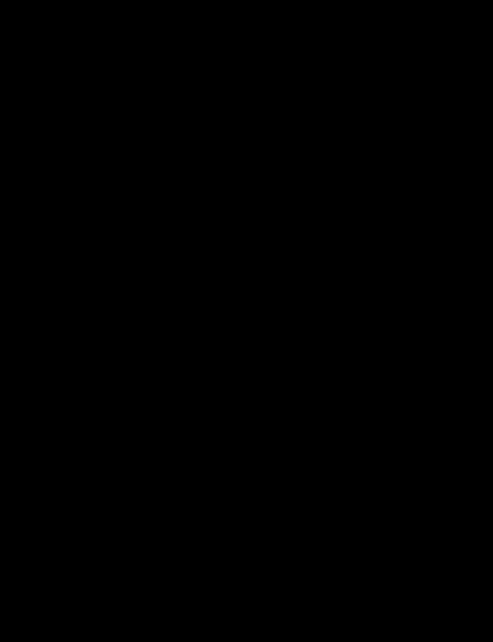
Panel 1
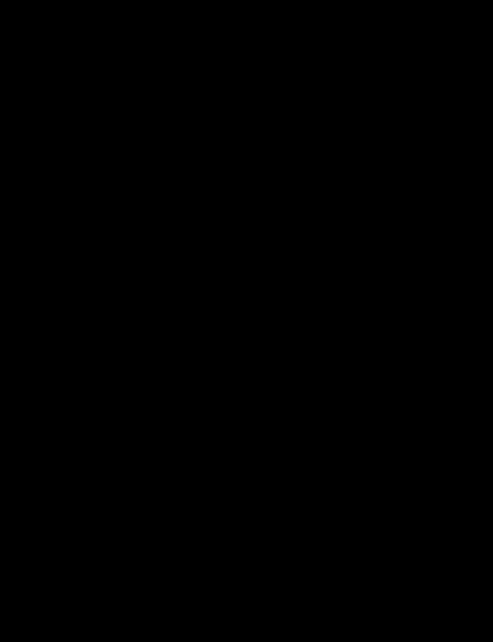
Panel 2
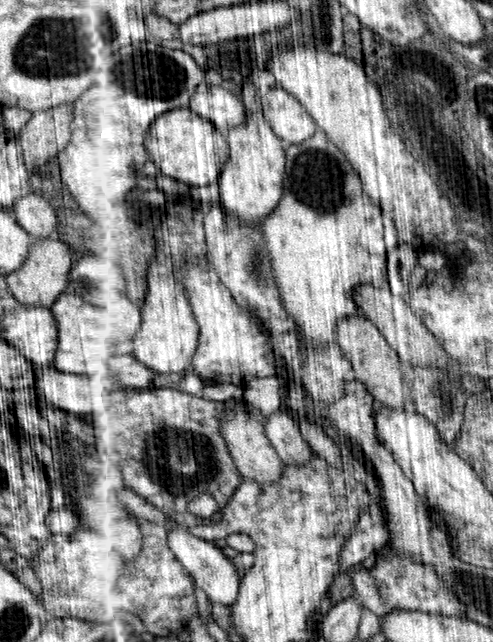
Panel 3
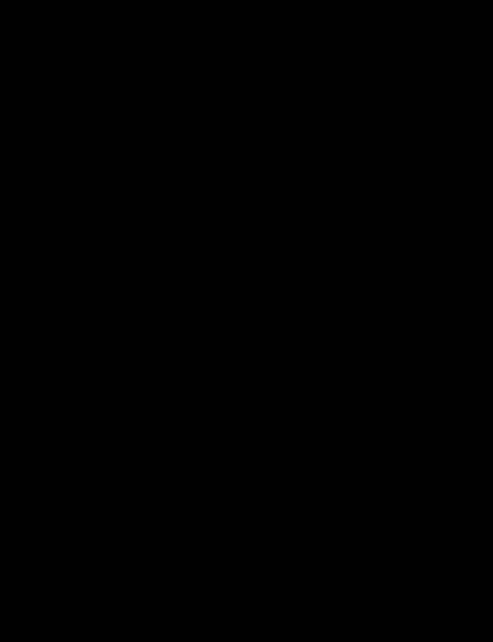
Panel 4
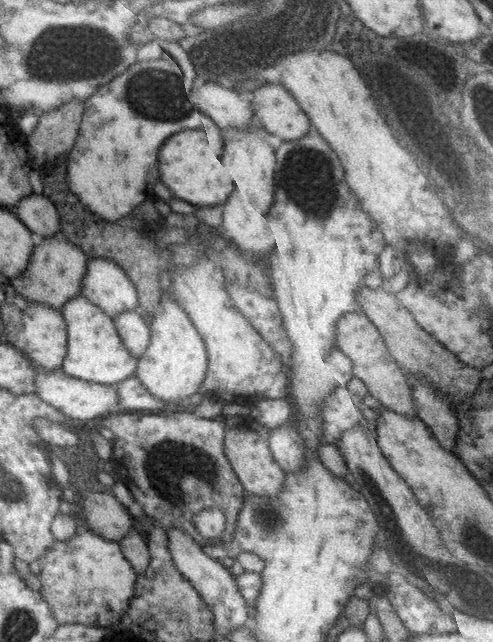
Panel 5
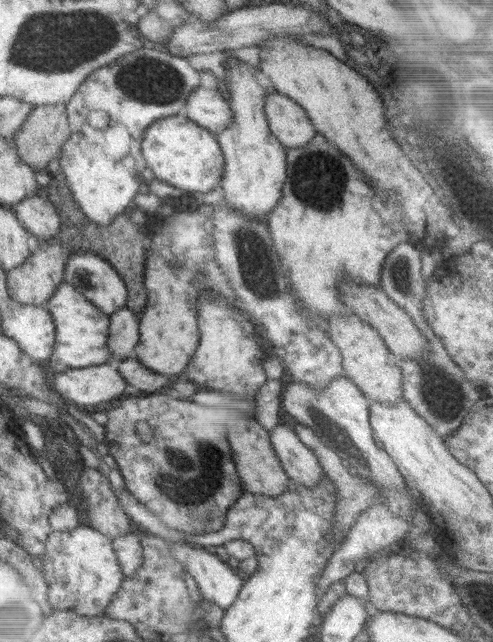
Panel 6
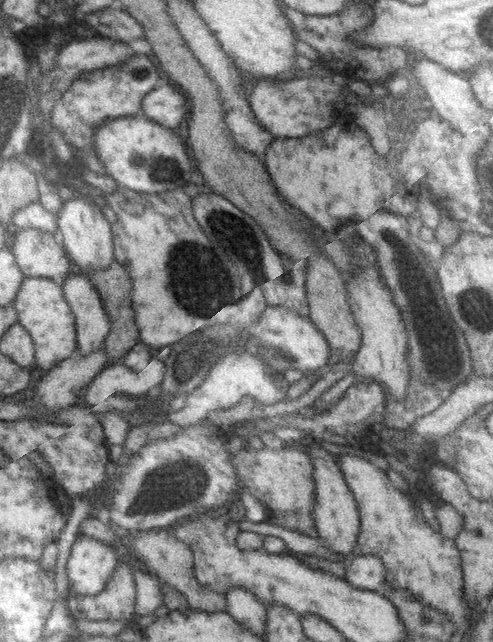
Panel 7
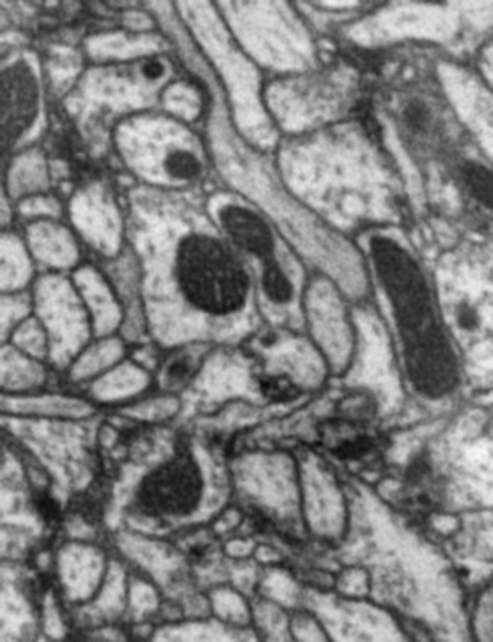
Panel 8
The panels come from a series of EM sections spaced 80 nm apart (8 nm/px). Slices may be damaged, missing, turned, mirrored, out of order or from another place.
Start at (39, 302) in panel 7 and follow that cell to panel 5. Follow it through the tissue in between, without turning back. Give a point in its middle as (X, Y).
(96, 353)

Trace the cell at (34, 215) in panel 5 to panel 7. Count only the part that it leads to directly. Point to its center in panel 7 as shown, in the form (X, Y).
(38, 254)

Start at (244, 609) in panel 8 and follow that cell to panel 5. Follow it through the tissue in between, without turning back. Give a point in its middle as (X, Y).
(217, 585)

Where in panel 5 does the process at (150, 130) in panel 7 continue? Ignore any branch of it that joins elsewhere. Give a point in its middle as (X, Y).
(195, 166)

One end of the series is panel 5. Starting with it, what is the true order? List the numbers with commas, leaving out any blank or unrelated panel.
5, 3, 6, 8, 7

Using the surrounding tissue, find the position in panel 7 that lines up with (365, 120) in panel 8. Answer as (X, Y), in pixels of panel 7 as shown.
(354, 127)

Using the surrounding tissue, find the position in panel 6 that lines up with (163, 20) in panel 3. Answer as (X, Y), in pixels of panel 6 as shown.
(163, 27)

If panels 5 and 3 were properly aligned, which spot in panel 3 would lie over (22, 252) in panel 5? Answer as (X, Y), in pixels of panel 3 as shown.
(15, 246)

